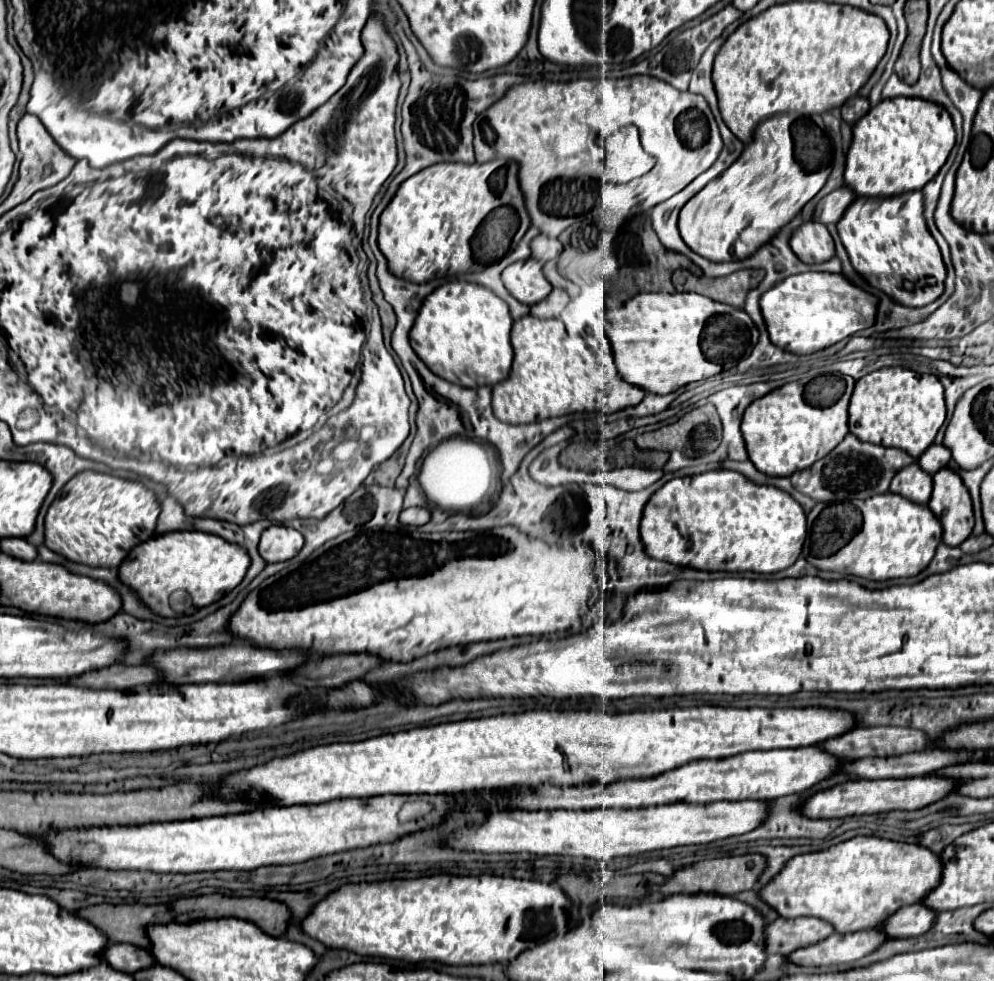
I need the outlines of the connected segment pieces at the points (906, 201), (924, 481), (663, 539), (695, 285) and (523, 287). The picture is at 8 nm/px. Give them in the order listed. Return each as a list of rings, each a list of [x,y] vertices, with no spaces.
[[[915,190],[913,194],[901,194],[897,198],[857,198],[849,210],[845,210],[841,222],[837,222],[839,238],[851,258],[853,268],[873,286],[885,290],[885,278],[899,290],[905,282],[923,282],[927,278],[935,280],[937,290],[943,292],[945,264],[941,250],[931,236],[923,218],[923,194]]]
[[[913,462],[897,472],[889,490],[909,498],[911,502],[927,504],[931,498],[931,490],[933,490],[933,476],[921,470],[917,462]]]
[[[713,470],[695,476],[669,480],[659,488],[641,520],[641,540],[649,556],[667,560],[679,566],[697,570],[727,570],[727,572],[759,572],[773,574],[789,568],[799,558],[807,538],[807,516],[801,504],[787,492],[773,486],[759,486],[735,470]]]
[[[739,270],[723,278],[709,278],[709,276],[693,276],[691,272],[679,274],[679,286],[683,292],[699,292],[707,298],[717,302],[743,308],[747,292],[751,286],[751,270]]]
[[[535,258],[519,260],[507,266],[501,278],[511,296],[527,306],[541,302],[551,292],[551,284],[543,274],[543,262],[537,262]]]

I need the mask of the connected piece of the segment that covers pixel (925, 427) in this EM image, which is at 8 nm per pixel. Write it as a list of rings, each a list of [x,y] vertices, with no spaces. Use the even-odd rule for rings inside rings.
[[[891,366],[875,370],[855,384],[849,404],[849,432],[859,440],[901,448],[919,458],[933,444],[945,416],[945,390],[935,374],[917,374],[903,366]]]

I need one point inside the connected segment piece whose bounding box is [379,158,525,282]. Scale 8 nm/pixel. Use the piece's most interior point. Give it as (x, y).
(426, 230)

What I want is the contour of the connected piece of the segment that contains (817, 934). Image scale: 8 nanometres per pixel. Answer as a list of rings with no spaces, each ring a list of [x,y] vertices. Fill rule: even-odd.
[[[779,918],[767,924],[767,954],[791,954],[797,948],[829,938],[835,928],[821,918]]]

